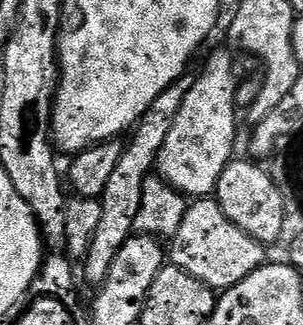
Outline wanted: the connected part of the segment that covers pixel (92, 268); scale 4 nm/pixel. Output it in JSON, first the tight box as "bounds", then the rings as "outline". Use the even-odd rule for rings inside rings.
{"bounds":[84,76,191,287],"outline":[[[185,76],[159,95],[148,107],[138,124],[134,126],[129,134],[130,142],[125,142],[120,163],[116,163],[116,168],[112,175],[108,175],[108,183],[104,186],[100,198],[100,223],[96,227],[96,235],[92,235],[92,243],[88,247],[84,264],[86,264],[86,281],[93,287],[101,286],[106,277],[113,260],[116,259],[120,247],[134,233],[134,220],[136,211],[140,203],[140,195],[144,192],[144,179],[155,172],[160,147],[164,147],[164,139],[168,139],[168,131],[172,131],[172,119],[176,119],[176,111],[184,103],[184,95],[188,95],[191,78]]]}

